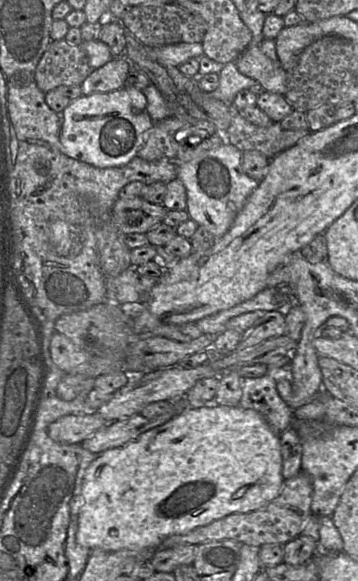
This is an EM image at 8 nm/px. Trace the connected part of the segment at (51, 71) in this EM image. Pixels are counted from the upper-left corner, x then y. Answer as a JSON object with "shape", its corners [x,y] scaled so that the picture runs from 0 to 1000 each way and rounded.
{"shape":[[[179,65],[142,71],[98,119],[103,150],[131,160],[165,148],[221,148],[254,126],[246,96],[226,77],[198,77]]]}

